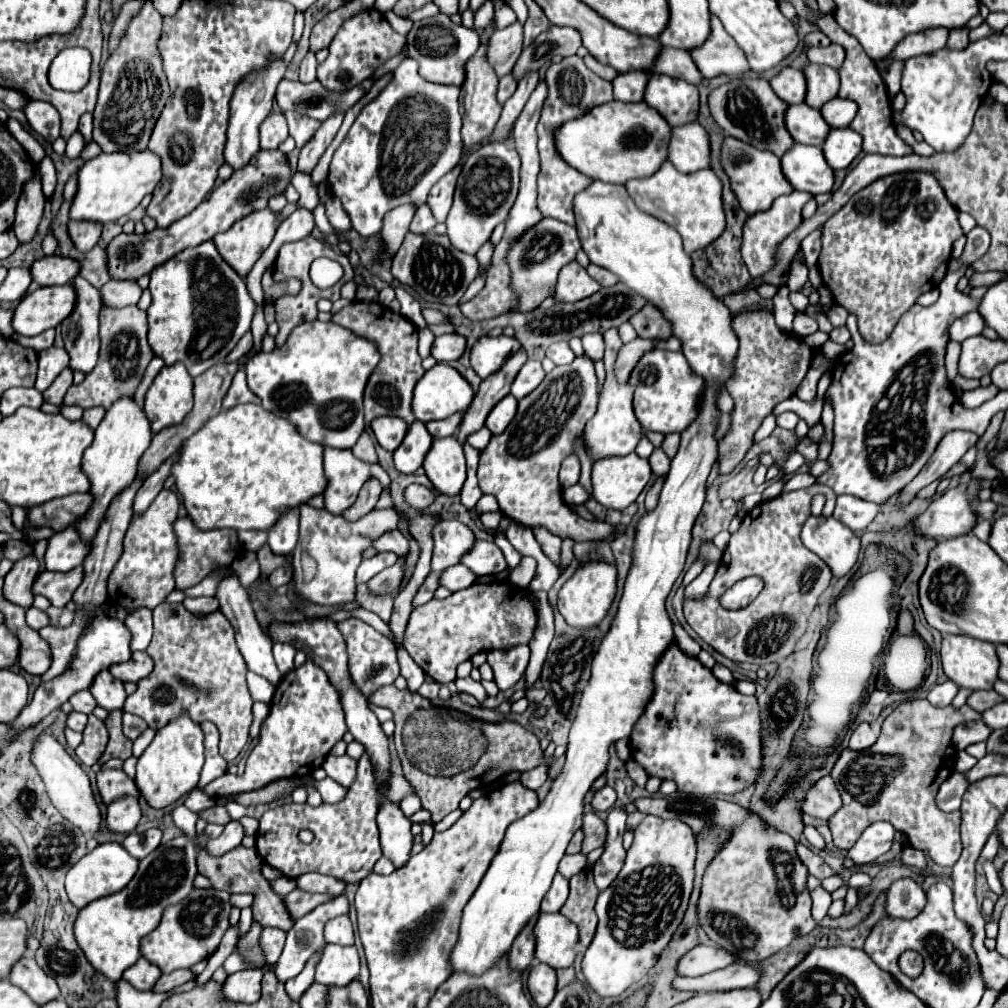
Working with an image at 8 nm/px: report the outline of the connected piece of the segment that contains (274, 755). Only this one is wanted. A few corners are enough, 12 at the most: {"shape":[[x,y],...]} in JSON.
{"shape":[[307,657],[281,677],[241,777],[253,791],[321,767],[347,725],[339,691]]}

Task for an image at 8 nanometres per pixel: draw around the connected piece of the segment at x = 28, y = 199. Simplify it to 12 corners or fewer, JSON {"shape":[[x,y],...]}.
{"shape":[[39,173],[27,181],[11,227],[29,243],[43,217]]}

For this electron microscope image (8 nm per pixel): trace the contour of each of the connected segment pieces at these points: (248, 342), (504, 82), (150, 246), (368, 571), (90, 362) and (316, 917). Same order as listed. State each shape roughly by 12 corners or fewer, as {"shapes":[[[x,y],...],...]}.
{"shapes":[[[251,331],[241,337],[239,345],[225,361],[239,361],[253,347]],[[503,75],[497,99],[503,105],[517,89],[515,77]],[[261,149],[187,217],[107,247],[111,277],[139,279],[285,193],[293,171]],[[395,553],[363,559],[357,581],[367,583],[383,569],[395,565]],[[83,277],[75,313],[61,323],[69,369],[85,375],[99,357],[99,291]],[[345,895],[295,921],[275,963],[281,982],[295,977],[323,945],[325,921],[349,913]]]}

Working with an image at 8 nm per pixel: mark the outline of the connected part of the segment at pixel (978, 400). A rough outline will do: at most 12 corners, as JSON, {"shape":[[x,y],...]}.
{"shape":[[995,385],[965,391],[963,407],[973,409],[993,399],[999,389]]}

